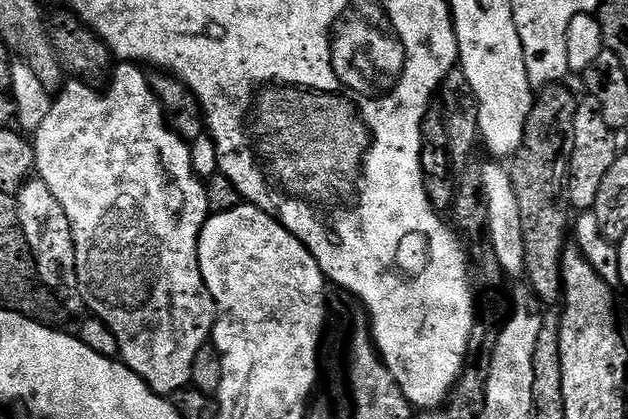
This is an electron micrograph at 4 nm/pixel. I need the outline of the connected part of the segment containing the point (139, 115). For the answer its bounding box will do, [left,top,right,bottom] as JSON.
[32,62,216,398]

